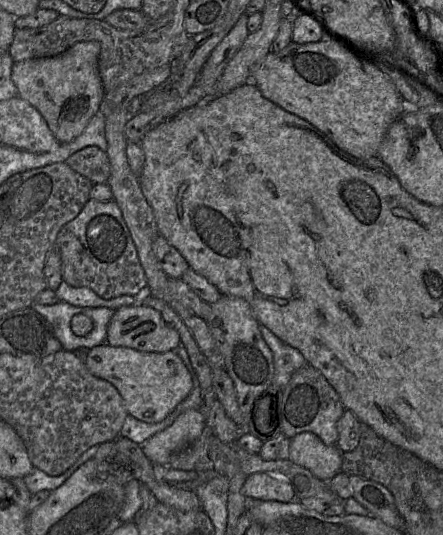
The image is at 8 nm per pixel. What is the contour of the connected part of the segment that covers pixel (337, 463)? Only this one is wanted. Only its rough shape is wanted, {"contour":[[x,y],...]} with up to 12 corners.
{"contour":[[310,432],[290,439],[289,459],[324,482],[342,451]]}

